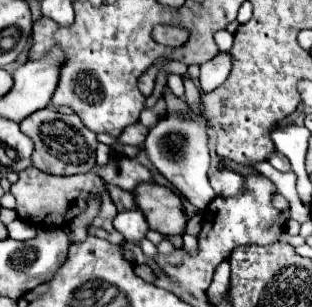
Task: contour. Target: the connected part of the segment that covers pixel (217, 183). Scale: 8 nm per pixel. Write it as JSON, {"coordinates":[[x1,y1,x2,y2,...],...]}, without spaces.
{"coordinates":[[221,170,221,172,211,174,209,182,219,196,235,196,243,186,243,176,231,170]]}

